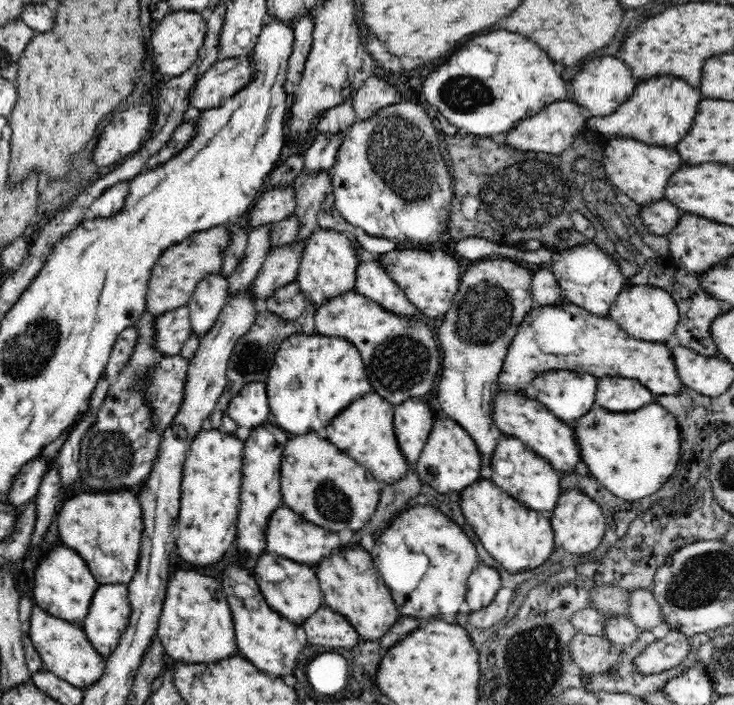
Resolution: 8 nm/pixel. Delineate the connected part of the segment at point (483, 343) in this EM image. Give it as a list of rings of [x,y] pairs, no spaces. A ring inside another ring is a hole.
[[[510,259],[476,261],[461,275],[458,292],[438,328],[442,360],[437,398],[446,416],[472,437],[481,453],[484,474],[490,468],[498,440],[506,436],[494,423],[492,396],[512,339],[535,303],[531,295],[532,268]]]

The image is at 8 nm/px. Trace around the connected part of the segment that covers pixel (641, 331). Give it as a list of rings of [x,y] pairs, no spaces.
[[[628,286],[618,296],[610,307],[610,318],[624,328],[630,336],[647,342],[665,343],[674,334],[678,324],[678,306],[672,296],[654,286]]]

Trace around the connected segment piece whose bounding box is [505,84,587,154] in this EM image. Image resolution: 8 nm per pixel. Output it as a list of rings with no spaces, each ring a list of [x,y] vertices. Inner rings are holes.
[[[568,84],[570,99],[561,100],[549,104],[538,112],[538,116],[525,117],[516,128],[506,132],[505,143],[518,150],[532,150],[532,152],[546,152],[546,154],[558,154],[572,146],[574,136],[586,126],[587,119],[580,113],[580,105],[571,98],[570,86]]]

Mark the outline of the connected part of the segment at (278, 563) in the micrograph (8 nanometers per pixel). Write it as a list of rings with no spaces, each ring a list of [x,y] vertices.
[[[264,553],[251,566],[254,570],[254,578],[266,599],[266,602],[278,614],[299,625],[310,615],[313,615],[320,607],[324,606],[322,589],[315,567],[300,564],[273,553]]]

